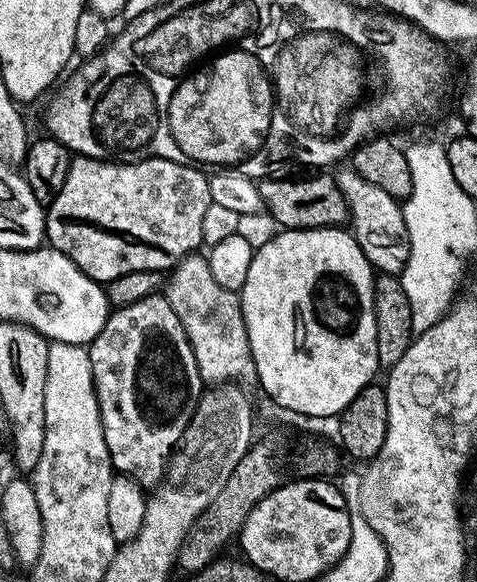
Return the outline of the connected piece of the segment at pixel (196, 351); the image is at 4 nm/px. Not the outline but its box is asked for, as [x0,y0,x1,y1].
[165,256,256,384]

